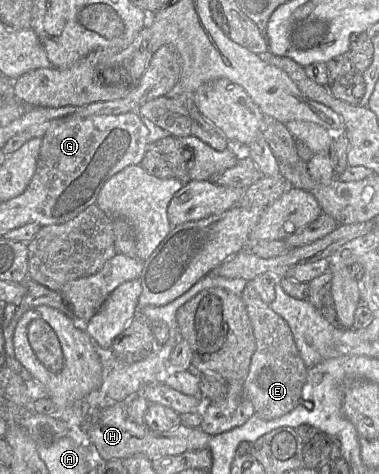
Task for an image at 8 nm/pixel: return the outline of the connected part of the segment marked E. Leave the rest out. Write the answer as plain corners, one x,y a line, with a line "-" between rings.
251,281
247,282
241,298
255,339
255,351
243,387
254,407
254,414
269,421
288,414
302,404
301,395
308,368
300,357
289,325
261,299

